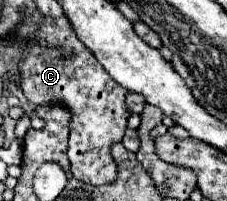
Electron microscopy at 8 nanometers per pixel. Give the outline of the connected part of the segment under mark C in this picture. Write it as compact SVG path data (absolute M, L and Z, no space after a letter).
M67 17L43 19L41 29L35 33L35 43L19 69L21 89L33 105L47 105L57 101L73 111L67 151L73 177L89 185L113 183L117 177L117 163L111 155L111 145L119 143L125 135L129 111L123 99L127 89L117 85L105 73L93 53L85 49L85 45L73 33L73 25L69 25Z

